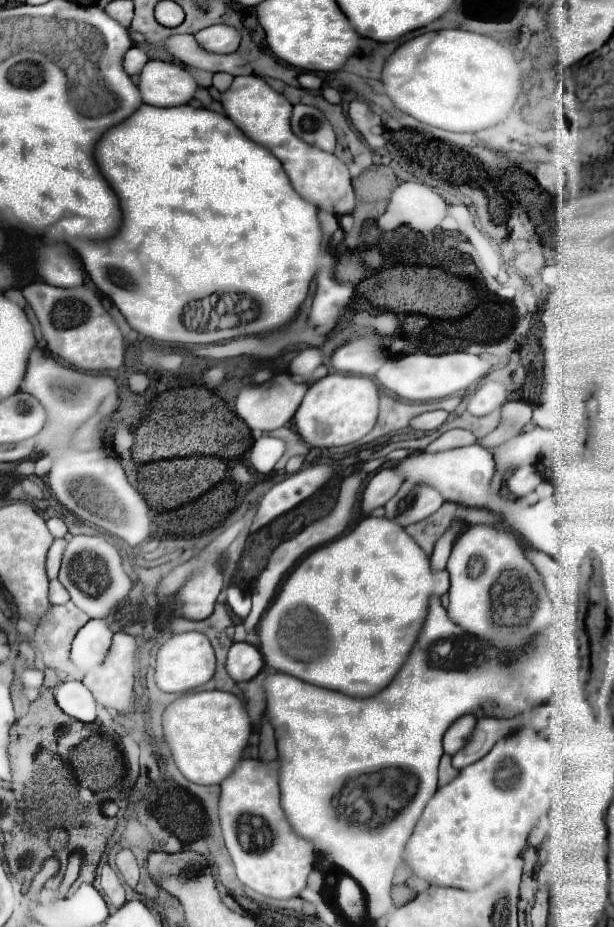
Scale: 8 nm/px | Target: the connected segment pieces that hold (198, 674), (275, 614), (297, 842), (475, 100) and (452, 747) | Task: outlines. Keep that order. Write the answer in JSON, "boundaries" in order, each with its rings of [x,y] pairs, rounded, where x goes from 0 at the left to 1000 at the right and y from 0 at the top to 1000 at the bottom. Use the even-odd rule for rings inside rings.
{"boundaries":[[[[296,682],[296,684],[283,684],[277,690],[270,690],[261,697],[254,706],[251,734],[254,740],[267,746],[300,749],[336,738],[349,729],[349,723],[352,723],[352,710],[342,690],[326,682]]],[[[593,559],[573,574],[508,593],[495,604],[489,604],[479,615],[466,621],[456,639],[423,667],[420,688],[423,703],[433,718],[456,725],[456,695],[450,695],[450,677],[456,677],[456,647],[476,647],[476,652],[495,652],[508,660],[521,660],[528,677],[534,677],[534,699],[515,716],[502,716],[502,729],[515,734],[511,740],[528,740],[534,744],[560,746],[567,751],[609,751],[635,738],[642,727],[658,716],[678,686],[687,677],[691,665],[697,660],[697,645],[704,641],[720,643],[730,632],[717,630],[717,617],[700,615],[700,604],[691,593],[651,570],[638,567],[638,561],[625,559]]],[[[391,820],[384,833],[358,846],[355,882],[388,949],[397,956],[436,969],[463,971],[489,964],[502,943],[515,934],[515,919],[502,906],[472,898],[476,893],[456,872],[453,822],[430,824],[423,820]]],[[[713,32],[684,37],[651,47],[625,67],[619,88],[625,91],[625,101],[651,121],[720,140],[775,142],[811,134],[837,119],[844,110],[840,88],[850,88],[850,82],[850,65],[840,60],[840,56],[805,41],[759,32]]],[[[769,770],[749,772],[749,777],[743,777],[743,779],[726,787],[726,792],[723,792],[723,798],[720,798],[723,811],[726,811],[726,813],[743,813],[743,811],[759,803],[759,798],[765,796],[772,781],[775,781],[775,775],[772,775]]]]}

